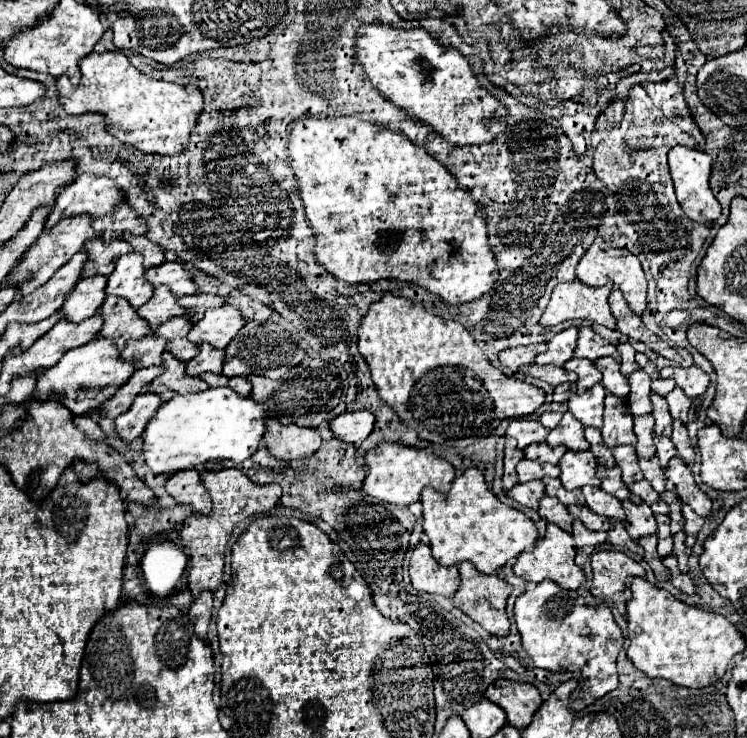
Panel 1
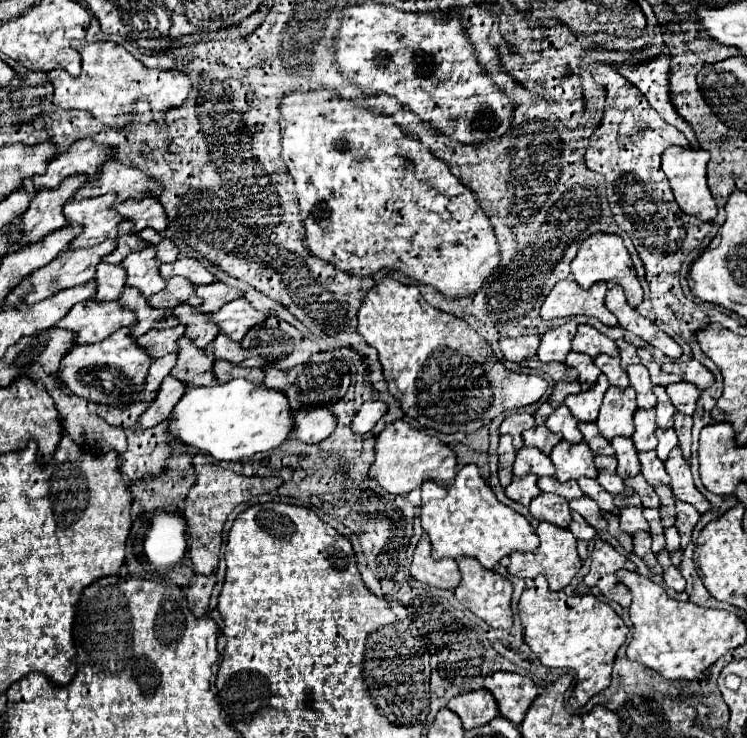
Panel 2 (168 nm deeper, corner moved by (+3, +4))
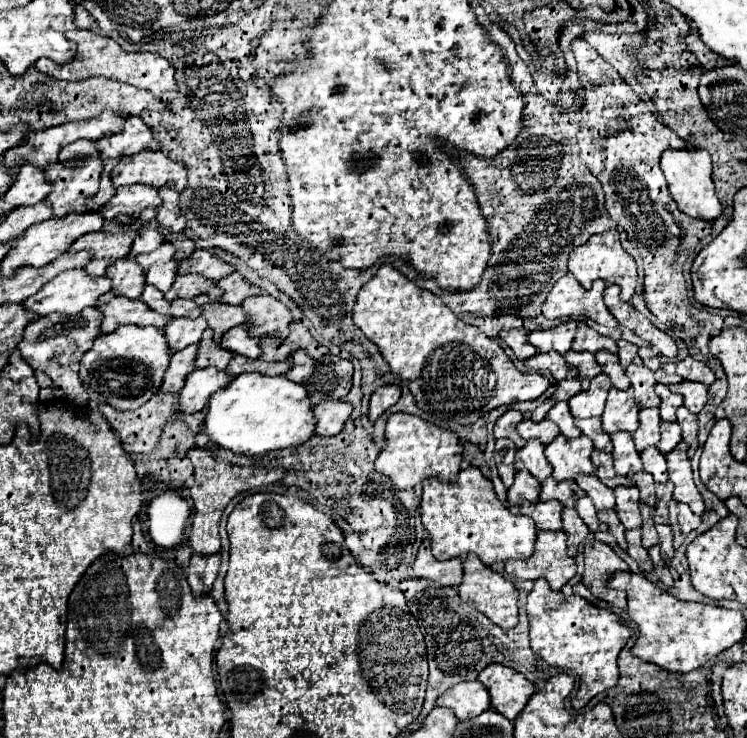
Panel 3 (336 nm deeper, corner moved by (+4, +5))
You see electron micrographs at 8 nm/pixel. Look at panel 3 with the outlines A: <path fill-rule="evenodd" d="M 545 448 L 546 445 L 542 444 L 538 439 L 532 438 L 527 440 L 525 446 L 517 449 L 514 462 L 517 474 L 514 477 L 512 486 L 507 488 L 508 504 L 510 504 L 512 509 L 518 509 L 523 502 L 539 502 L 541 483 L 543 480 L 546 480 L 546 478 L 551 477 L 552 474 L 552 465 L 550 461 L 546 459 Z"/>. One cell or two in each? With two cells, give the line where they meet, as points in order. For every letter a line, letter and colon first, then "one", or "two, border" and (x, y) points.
A: two, border (517, 471), (524, 468), (527, 469), (541, 482)

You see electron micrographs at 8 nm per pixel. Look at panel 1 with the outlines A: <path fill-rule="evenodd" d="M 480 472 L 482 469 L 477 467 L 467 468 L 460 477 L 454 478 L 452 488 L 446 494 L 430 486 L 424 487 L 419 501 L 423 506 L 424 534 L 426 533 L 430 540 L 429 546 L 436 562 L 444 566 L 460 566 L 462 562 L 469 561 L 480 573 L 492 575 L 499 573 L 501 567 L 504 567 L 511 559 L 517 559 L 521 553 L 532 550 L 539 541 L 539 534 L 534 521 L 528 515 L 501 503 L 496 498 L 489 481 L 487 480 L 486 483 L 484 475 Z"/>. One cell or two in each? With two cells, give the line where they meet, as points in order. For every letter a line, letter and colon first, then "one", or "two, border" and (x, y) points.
A: one

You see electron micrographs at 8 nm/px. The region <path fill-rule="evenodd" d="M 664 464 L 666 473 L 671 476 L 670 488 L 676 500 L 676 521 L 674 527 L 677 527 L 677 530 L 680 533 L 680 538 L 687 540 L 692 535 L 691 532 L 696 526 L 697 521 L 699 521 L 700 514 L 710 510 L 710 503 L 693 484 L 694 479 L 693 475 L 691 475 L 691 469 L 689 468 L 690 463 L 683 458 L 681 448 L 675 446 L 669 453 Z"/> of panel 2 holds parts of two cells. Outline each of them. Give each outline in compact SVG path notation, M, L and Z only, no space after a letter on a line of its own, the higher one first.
M675 446L664 464L666 473L671 476L670 488L676 502L685 502L692 505L699 514L710 510L709 501L693 484L694 479L689 468L690 463L683 458L681 448Z
M676 502L676 521L674 527L680 533L680 538L689 539L692 535L693 528L699 521L700 514L694 507L685 502Z

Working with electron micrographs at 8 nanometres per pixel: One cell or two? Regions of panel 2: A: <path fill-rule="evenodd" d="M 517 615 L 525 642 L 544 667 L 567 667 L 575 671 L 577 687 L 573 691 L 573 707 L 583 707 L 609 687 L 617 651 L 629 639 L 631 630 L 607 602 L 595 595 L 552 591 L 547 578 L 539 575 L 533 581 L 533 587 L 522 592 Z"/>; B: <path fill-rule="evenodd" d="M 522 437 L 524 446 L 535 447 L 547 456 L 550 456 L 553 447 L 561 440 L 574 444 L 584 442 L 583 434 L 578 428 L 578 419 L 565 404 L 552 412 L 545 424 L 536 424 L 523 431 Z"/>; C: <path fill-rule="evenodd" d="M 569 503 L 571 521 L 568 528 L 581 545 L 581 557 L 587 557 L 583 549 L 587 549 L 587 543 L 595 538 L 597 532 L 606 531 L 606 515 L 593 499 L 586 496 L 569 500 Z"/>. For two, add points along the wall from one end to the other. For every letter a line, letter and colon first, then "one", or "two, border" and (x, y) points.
A: one
B: two, border (543, 424), (552, 432), (557, 432), (562, 439)
C: two, border (571, 510), (578, 512), (598, 531)

